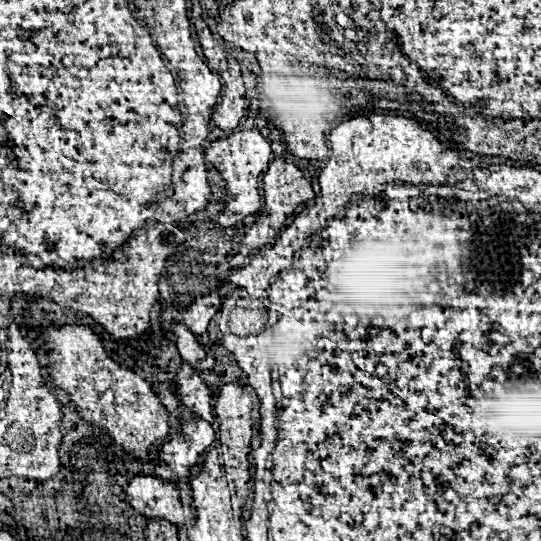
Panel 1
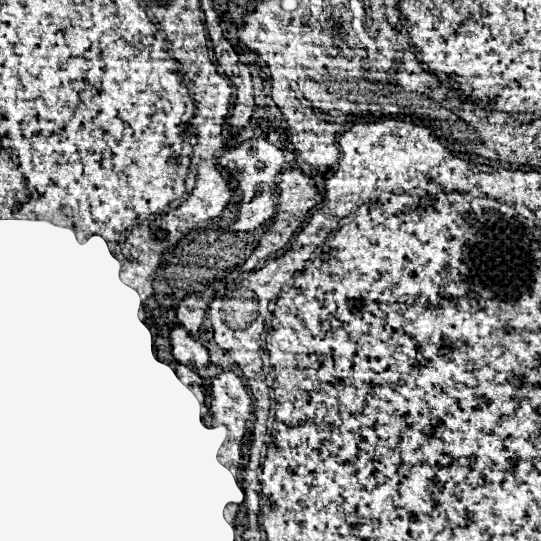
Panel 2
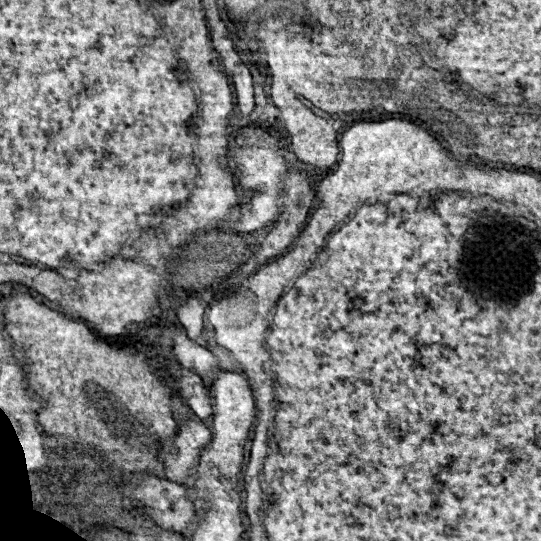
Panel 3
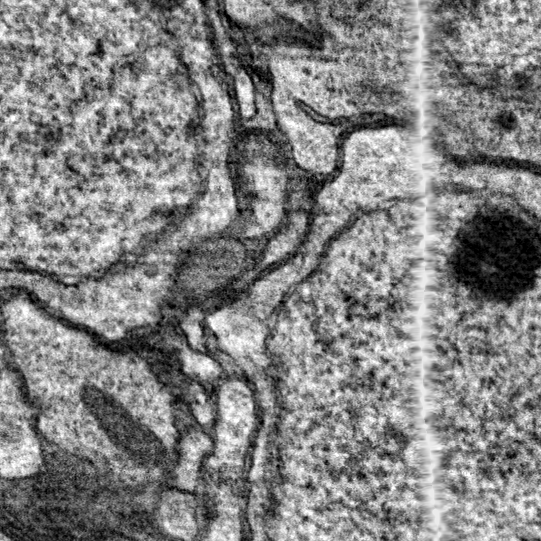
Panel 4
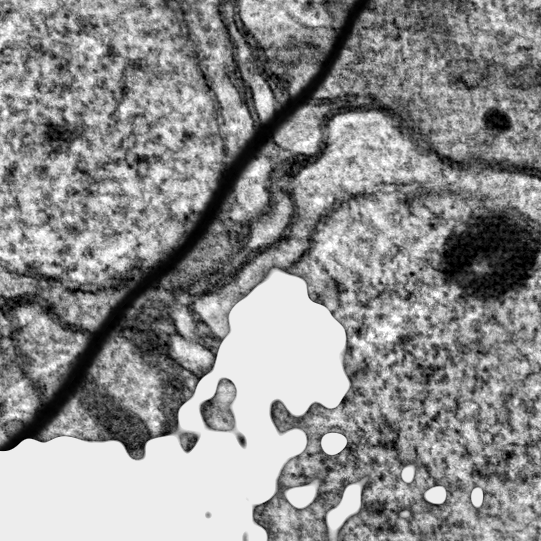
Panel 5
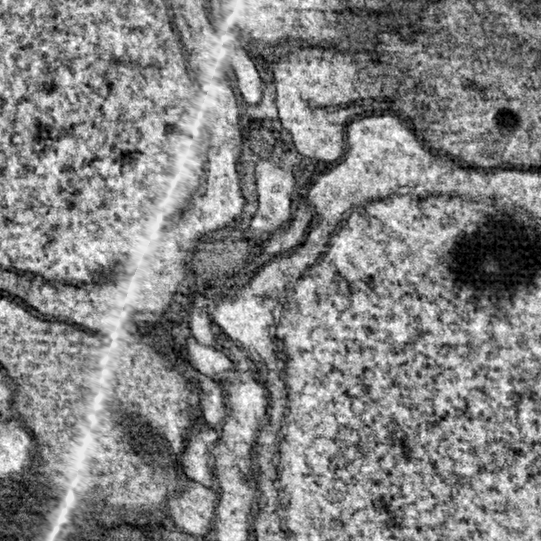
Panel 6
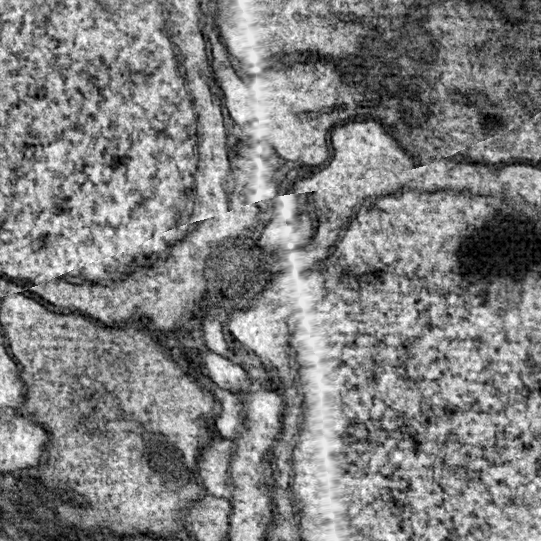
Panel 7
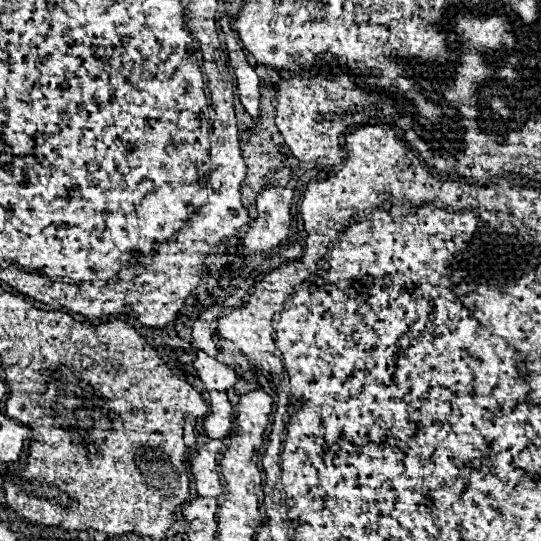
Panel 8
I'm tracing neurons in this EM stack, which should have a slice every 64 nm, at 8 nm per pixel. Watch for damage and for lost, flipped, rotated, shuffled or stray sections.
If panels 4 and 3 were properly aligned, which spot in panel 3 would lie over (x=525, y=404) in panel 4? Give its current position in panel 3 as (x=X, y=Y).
(x=525, y=410)

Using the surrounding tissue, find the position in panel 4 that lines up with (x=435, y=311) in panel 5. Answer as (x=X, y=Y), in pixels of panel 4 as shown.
(x=442, y=312)

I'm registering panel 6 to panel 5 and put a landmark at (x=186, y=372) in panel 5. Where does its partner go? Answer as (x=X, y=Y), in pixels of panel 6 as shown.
(x=199, y=375)

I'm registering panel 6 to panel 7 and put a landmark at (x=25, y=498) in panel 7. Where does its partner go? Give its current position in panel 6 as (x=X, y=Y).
(x=9, y=502)

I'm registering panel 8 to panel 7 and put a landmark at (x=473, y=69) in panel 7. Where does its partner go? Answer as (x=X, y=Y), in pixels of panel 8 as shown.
(x=487, y=71)

